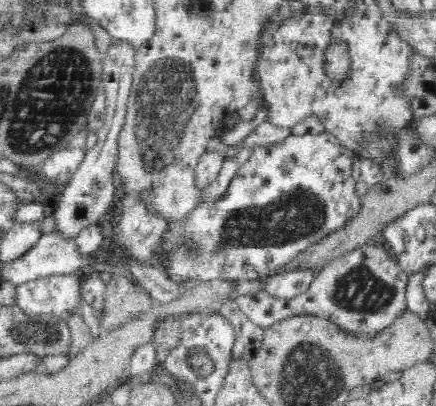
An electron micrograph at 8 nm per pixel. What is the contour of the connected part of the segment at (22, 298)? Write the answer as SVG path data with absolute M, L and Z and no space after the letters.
M55 275L45 278L40 278L37 280L30 280L26 283L21 283L20 285L16 286L16 301L17 306L27 314L31 316L39 316L39 315L49 315L55 314L55 312L65 312L65 310L69 310L69 314L71 312L77 312L77 310L81 313L78 309L79 304L77 300L79 300L81 294L81 284L84 282L85 276L84 275Z

